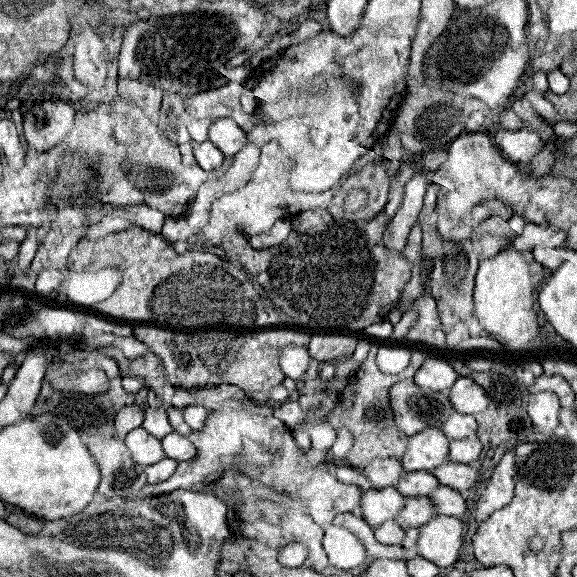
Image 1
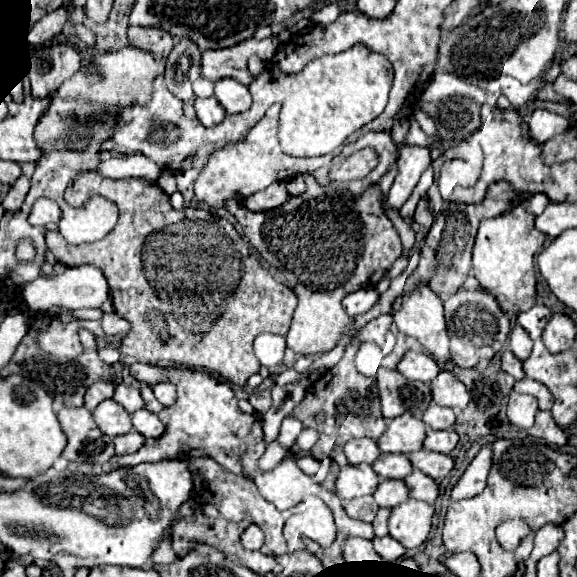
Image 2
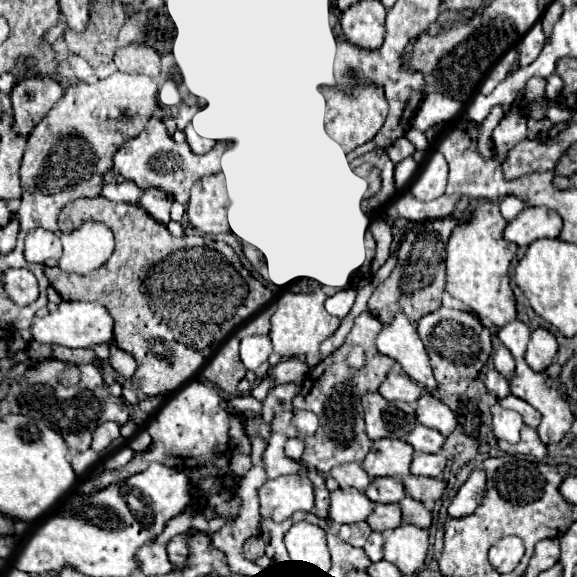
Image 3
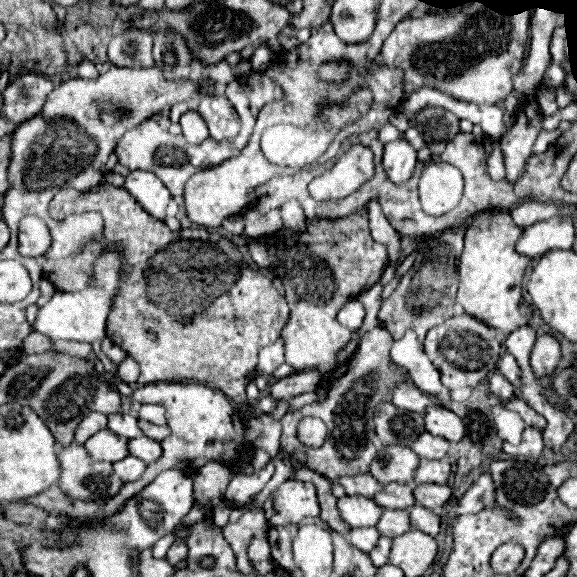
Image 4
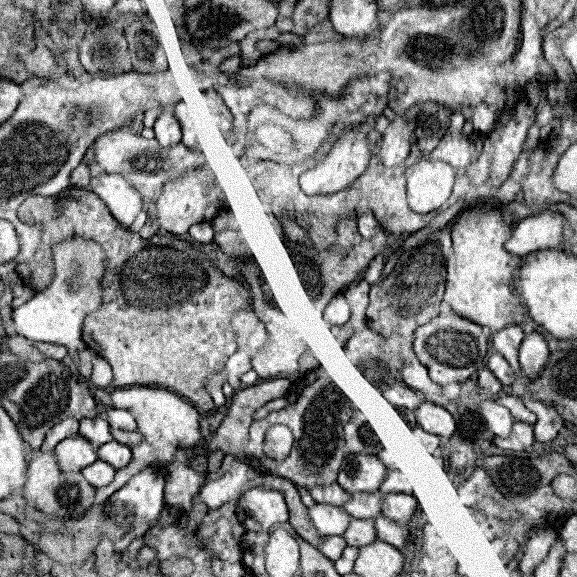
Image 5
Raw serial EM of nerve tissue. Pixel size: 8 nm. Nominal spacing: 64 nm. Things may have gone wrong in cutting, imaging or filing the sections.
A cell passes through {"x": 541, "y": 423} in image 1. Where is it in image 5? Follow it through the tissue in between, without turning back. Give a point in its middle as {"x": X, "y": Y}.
{"x": 498, "y": 417}

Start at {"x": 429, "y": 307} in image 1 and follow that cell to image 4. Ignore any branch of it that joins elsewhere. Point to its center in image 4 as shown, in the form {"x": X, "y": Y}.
{"x": 407, "y": 354}

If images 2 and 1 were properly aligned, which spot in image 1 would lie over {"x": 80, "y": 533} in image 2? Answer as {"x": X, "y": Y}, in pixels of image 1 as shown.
{"x": 121, "y": 568}

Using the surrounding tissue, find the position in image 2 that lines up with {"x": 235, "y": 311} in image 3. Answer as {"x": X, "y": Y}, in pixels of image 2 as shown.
{"x": 232, "y": 282}

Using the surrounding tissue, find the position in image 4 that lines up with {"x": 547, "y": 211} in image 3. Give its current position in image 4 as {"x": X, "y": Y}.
{"x": 558, "y": 222}

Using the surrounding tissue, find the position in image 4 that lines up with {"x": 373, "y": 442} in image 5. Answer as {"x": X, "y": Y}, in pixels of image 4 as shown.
{"x": 405, "y": 434}

